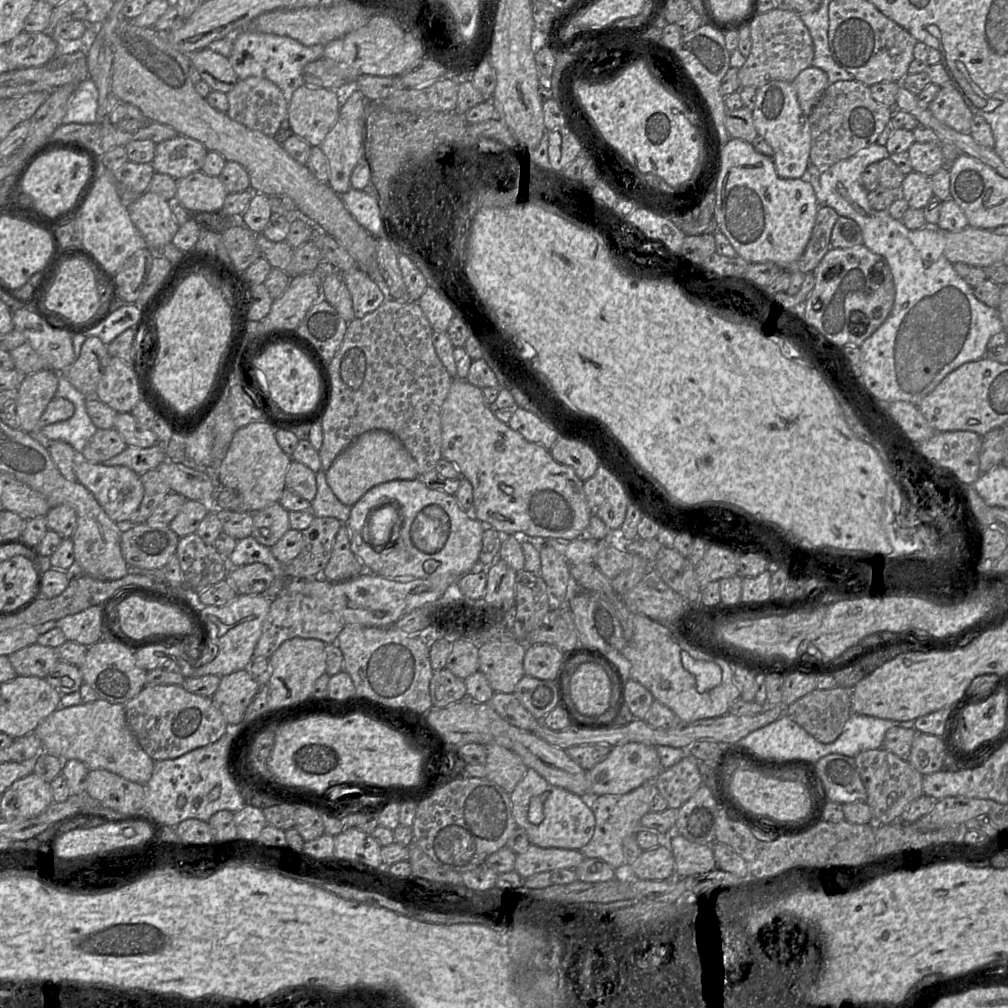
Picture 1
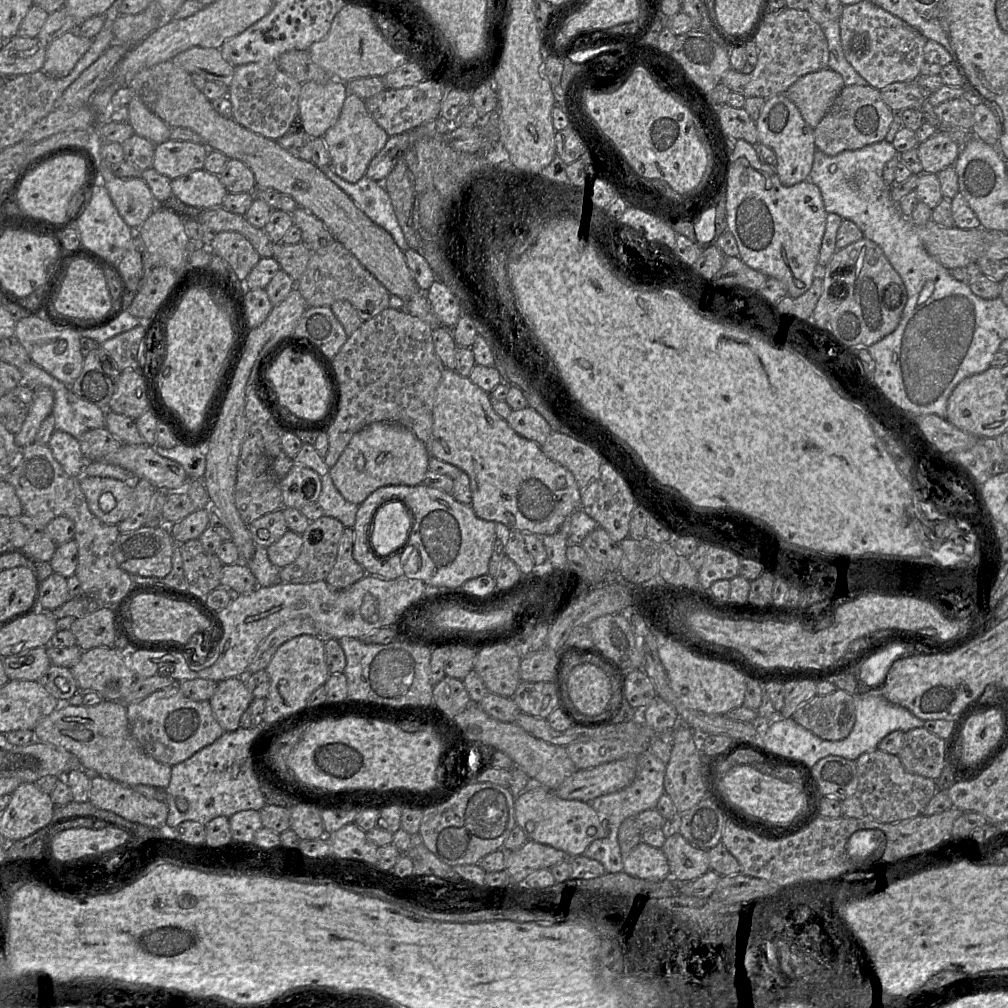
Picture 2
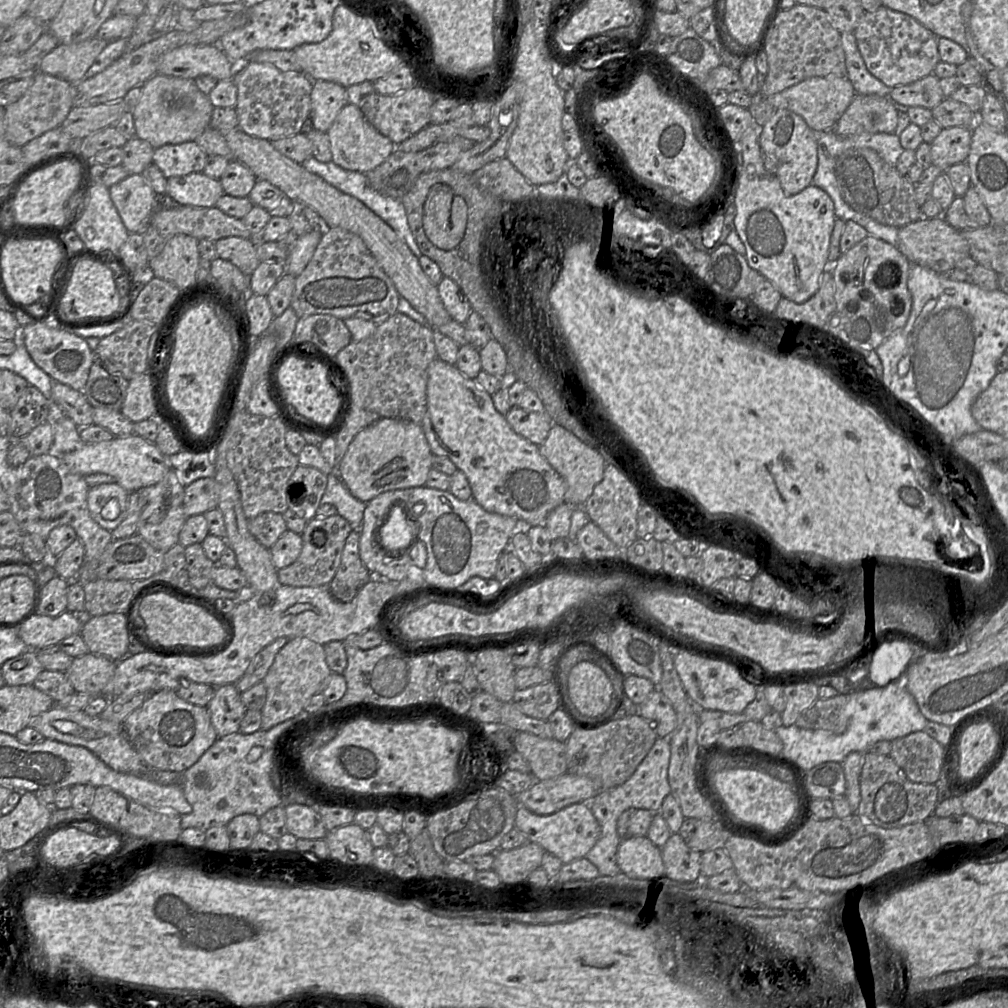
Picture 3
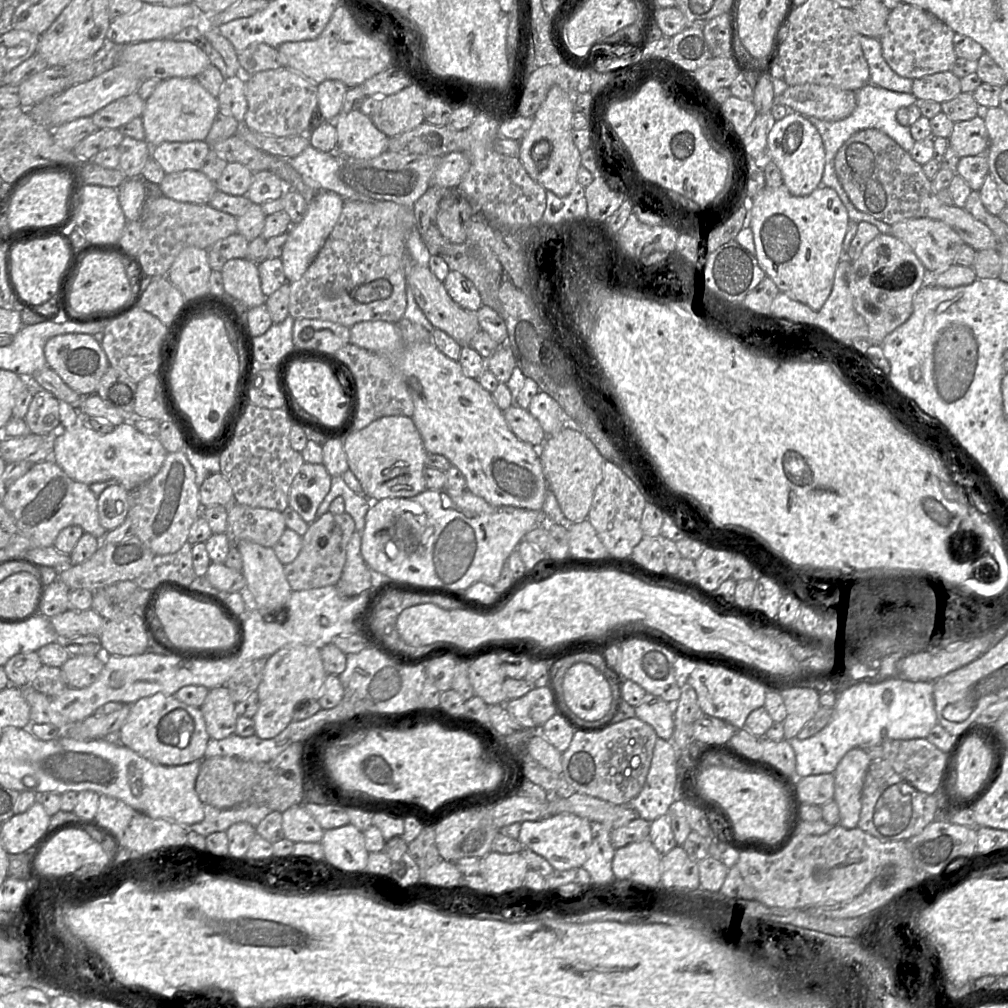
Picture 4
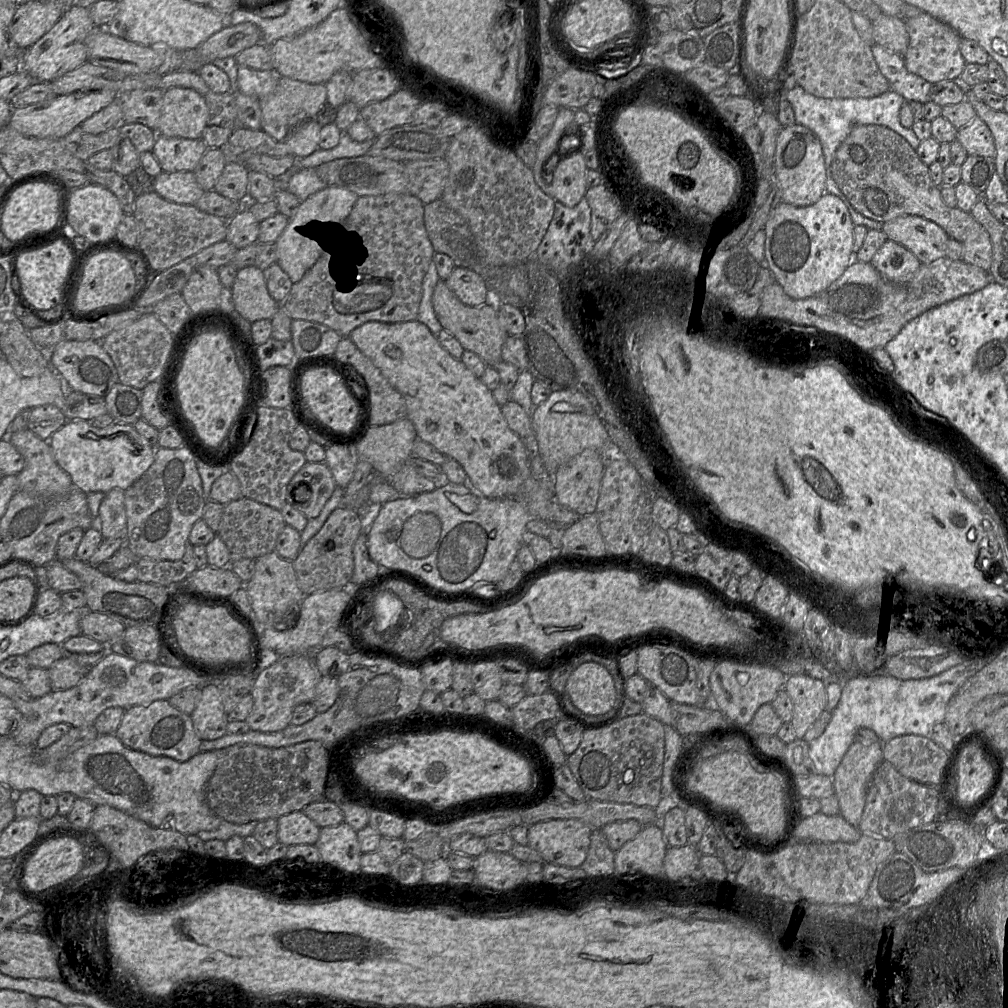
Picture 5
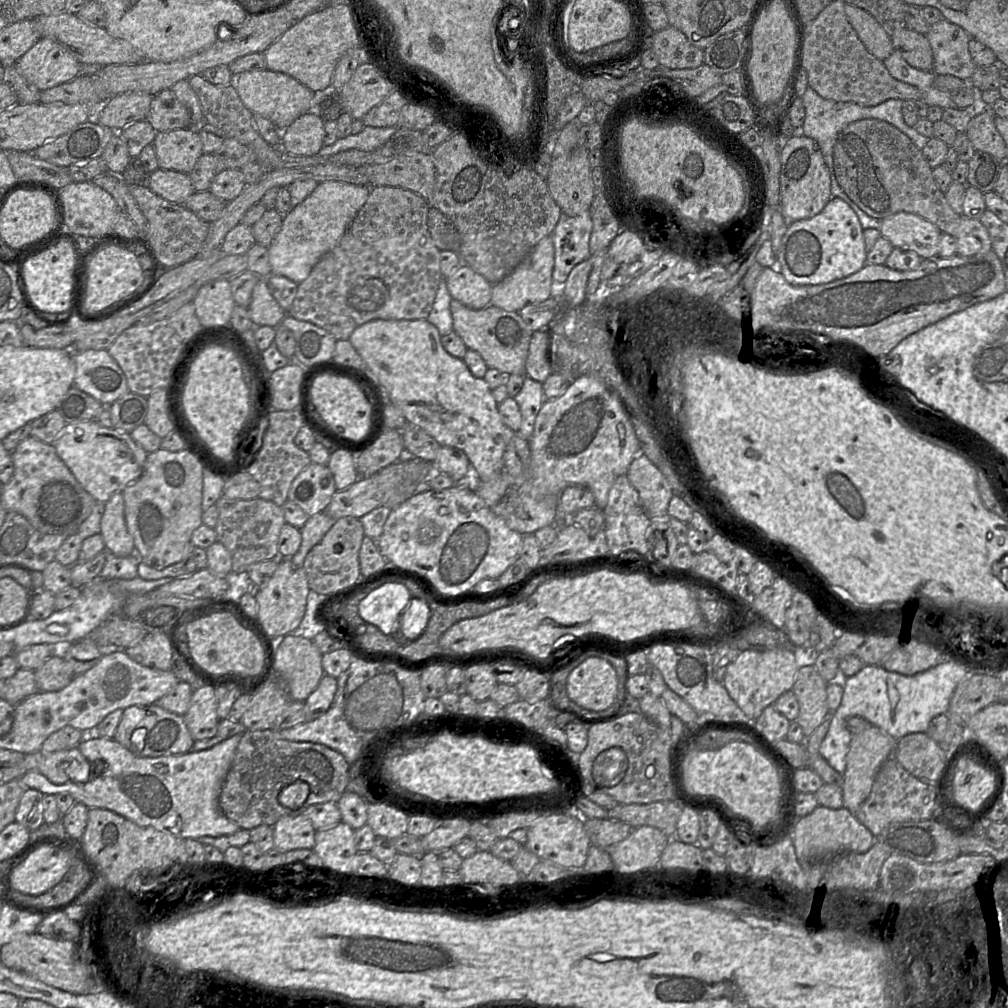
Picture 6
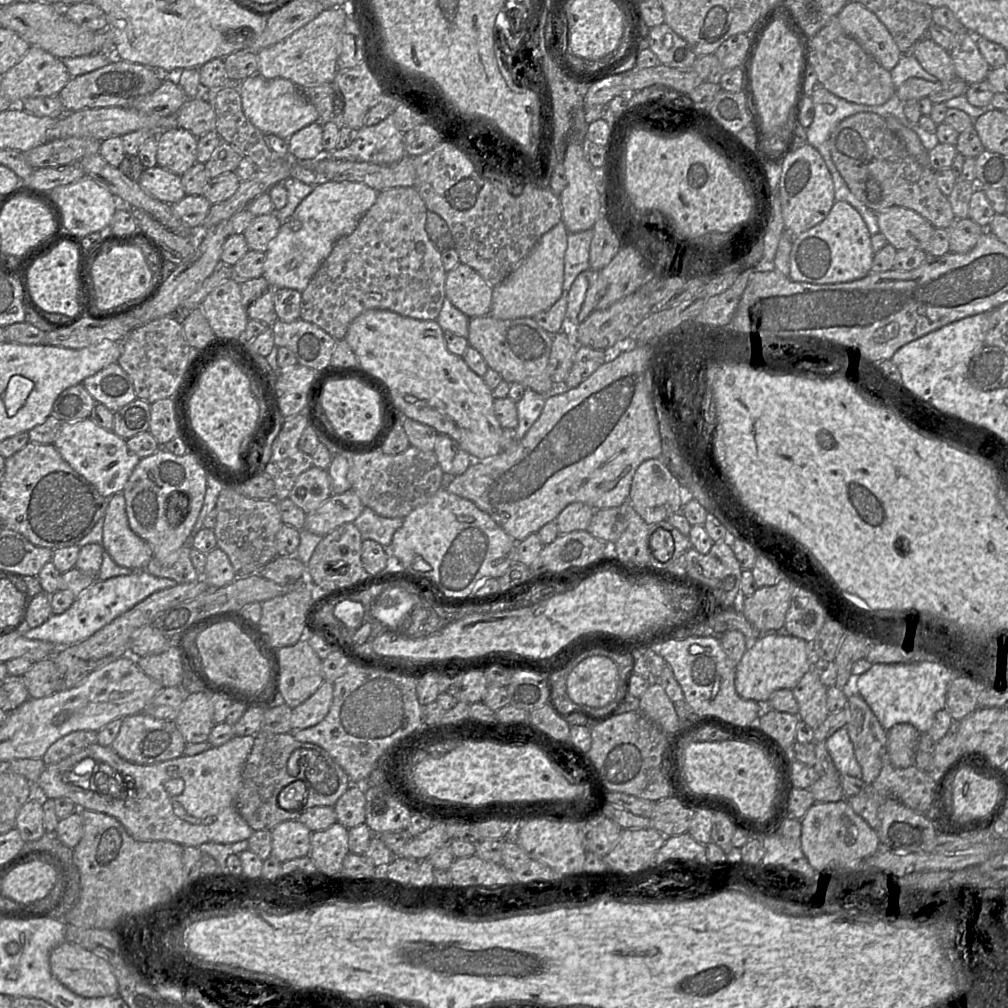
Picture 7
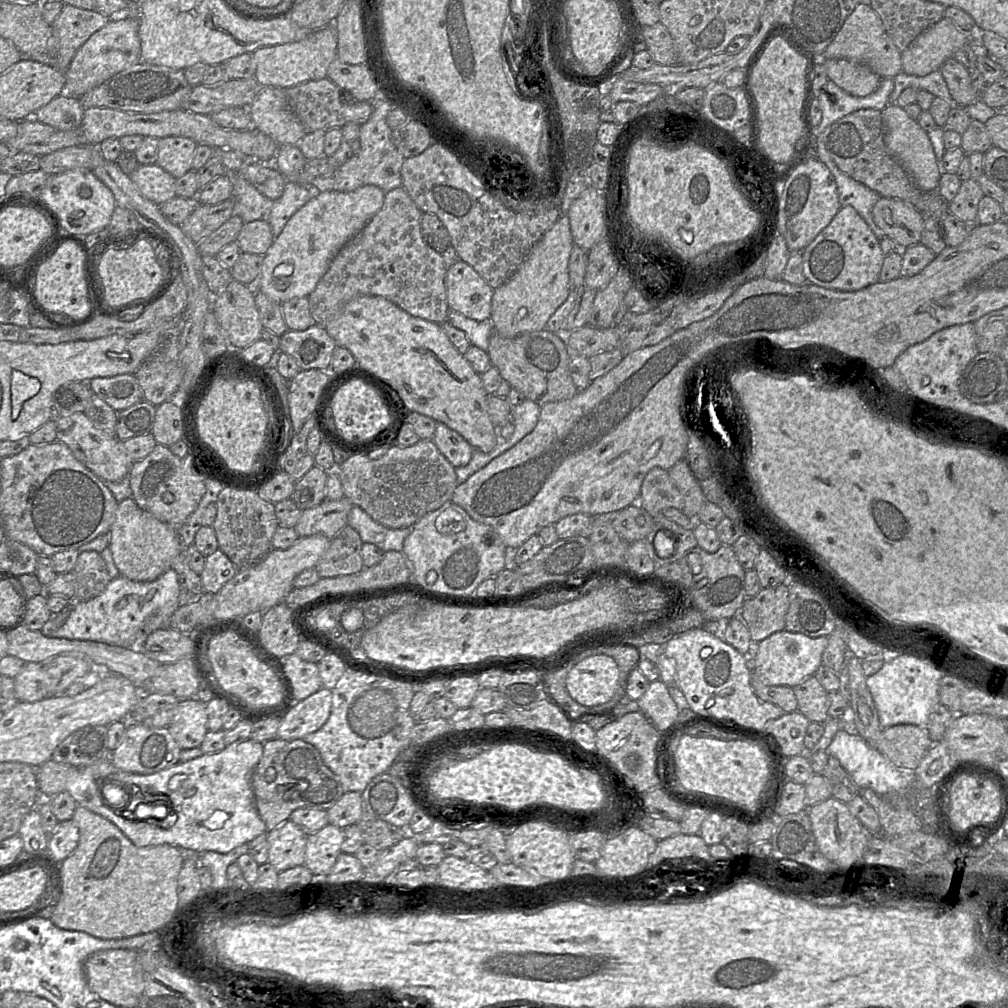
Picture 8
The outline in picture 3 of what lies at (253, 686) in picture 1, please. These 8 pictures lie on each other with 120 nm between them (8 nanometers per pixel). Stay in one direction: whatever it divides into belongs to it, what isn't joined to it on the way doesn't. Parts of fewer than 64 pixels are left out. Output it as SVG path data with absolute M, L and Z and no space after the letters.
M235 684L216 687L207 709L218 737L238 732L247 711Z

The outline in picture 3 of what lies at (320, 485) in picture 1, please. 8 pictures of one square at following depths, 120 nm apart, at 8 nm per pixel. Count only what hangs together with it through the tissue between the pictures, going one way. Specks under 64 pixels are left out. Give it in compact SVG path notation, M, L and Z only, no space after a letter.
M337 465L336 468L333 468L333 472L327 475L327 487L320 501L320 505L324 504L335 506L337 514L346 519L352 530L360 535L367 503L361 502L351 495L337 476Z

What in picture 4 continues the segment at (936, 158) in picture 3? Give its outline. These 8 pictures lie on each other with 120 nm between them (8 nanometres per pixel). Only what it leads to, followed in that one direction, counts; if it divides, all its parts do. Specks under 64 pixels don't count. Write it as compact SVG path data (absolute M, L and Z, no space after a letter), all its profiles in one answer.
M977 116L969 121L955 123L948 143L960 158L986 155L989 135L984 119Z

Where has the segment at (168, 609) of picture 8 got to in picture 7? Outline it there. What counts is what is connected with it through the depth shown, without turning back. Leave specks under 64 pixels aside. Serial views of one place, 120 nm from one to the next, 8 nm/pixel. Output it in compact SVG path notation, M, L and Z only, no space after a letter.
M139 570L131 575L116 576L103 581L96 579L92 585L76 597L68 610L61 614L51 615L38 627L25 627L22 634L28 639L51 642L59 648L76 644L89 638L153 593L176 585L174 580L155 577L146 570Z

